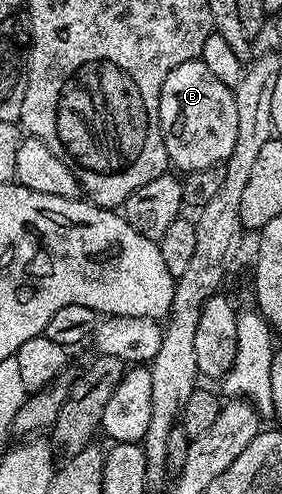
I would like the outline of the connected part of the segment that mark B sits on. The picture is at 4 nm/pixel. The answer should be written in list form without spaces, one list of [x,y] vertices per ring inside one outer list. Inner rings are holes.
[[[200,58],[175,66],[163,82],[159,98],[159,122],[169,163],[182,173],[215,166],[229,159],[235,150],[239,114],[235,114],[234,89],[223,86]]]

